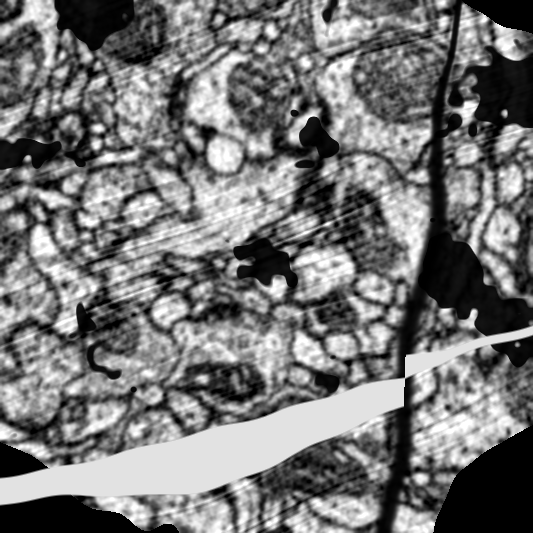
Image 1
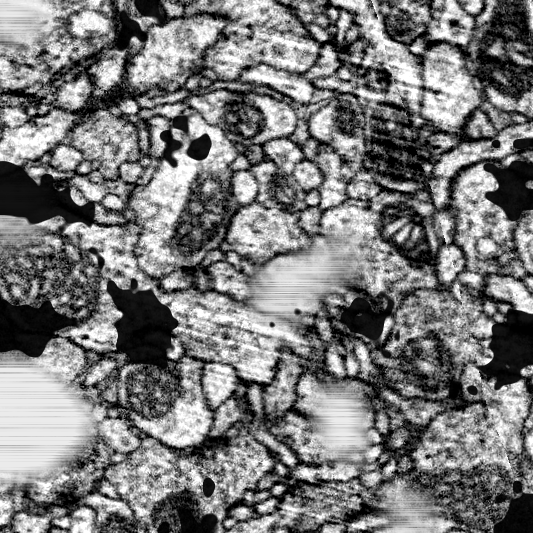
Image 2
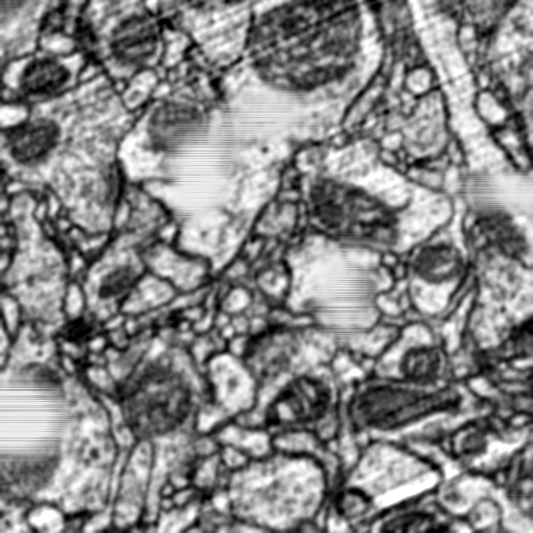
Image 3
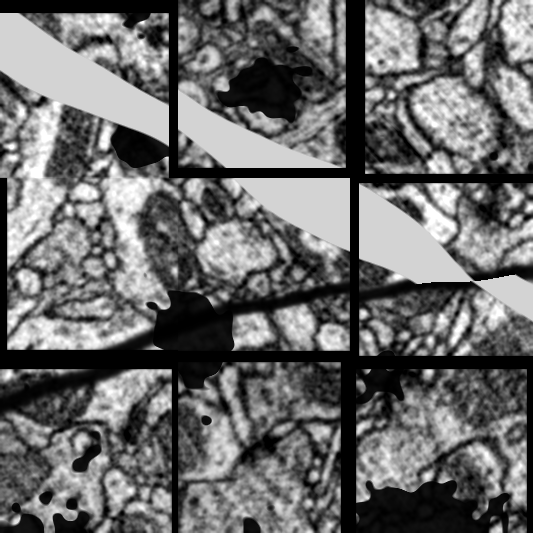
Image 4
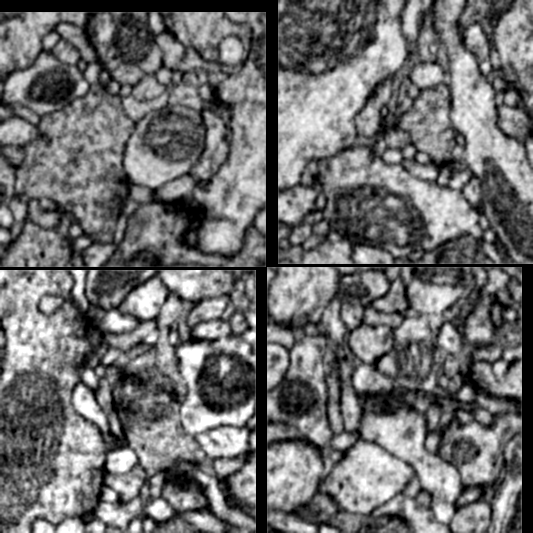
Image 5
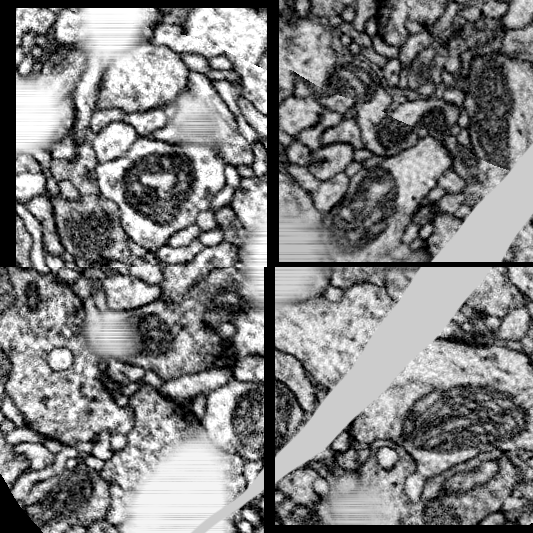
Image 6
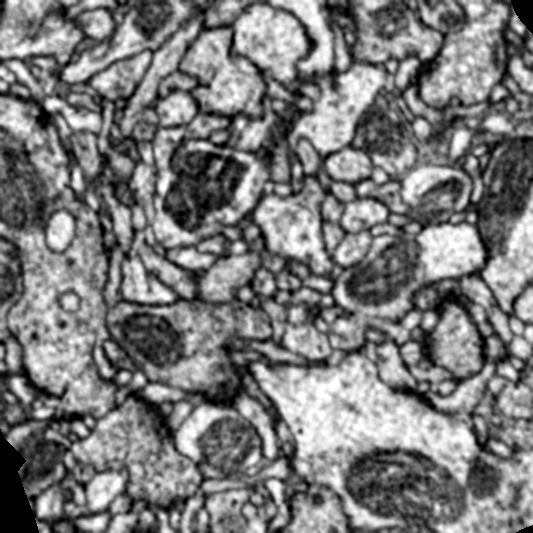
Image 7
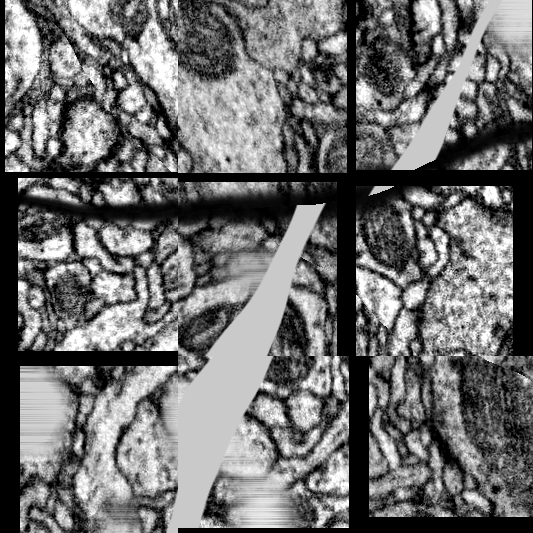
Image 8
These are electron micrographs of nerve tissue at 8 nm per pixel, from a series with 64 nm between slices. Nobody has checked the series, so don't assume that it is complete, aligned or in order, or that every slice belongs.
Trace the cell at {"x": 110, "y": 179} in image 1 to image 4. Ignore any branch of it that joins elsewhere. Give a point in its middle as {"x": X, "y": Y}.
{"x": 310, "y": 391}

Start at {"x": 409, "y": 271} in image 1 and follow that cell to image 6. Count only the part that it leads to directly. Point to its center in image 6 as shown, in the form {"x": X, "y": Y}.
{"x": 411, "y": 174}

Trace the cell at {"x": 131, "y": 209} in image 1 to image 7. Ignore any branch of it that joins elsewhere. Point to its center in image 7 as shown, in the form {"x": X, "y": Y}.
{"x": 136, "y": 284}

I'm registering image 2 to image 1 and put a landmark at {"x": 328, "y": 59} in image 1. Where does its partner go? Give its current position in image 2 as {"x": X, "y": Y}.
{"x": 91, "y": 351}

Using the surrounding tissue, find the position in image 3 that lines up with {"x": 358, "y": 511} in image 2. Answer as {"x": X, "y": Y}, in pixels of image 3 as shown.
{"x": 26, "y": 317}

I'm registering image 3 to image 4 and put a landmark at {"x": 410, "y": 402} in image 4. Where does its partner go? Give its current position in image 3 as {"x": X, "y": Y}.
{"x": 73, "y": 332}

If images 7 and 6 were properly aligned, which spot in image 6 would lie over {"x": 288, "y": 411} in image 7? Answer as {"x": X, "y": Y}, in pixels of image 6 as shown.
{"x": 311, "y": 358}

